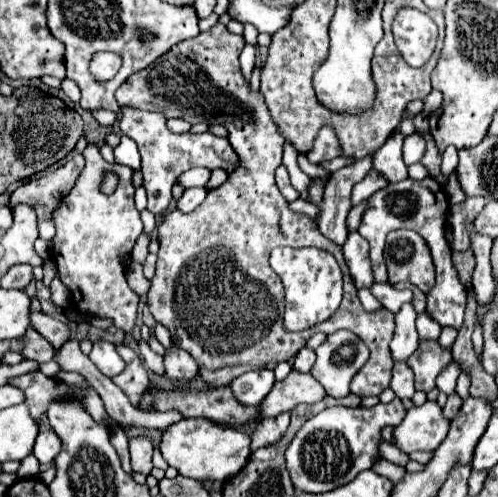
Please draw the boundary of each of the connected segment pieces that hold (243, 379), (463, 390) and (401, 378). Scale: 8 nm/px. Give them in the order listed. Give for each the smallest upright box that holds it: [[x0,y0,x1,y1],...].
[[230,369,274,407],[456,371,470,400],[390,361,414,399]]

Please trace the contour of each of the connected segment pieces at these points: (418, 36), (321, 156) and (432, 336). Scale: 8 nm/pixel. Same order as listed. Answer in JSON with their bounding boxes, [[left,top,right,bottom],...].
[[392,7,438,67],[310,125,342,163],[416,315,440,341]]

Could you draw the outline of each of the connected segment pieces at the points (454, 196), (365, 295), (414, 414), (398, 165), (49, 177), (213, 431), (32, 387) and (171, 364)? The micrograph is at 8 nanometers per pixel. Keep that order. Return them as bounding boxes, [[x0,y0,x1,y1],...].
[[446,171,464,205],[358,289,382,311],[394,401,450,453],[374,133,408,181],[10,153,86,239],[160,419,250,481],[8,371,74,421],[164,345,198,381]]

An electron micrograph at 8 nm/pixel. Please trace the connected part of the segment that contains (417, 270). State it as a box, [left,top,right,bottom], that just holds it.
[384,231,434,293]

